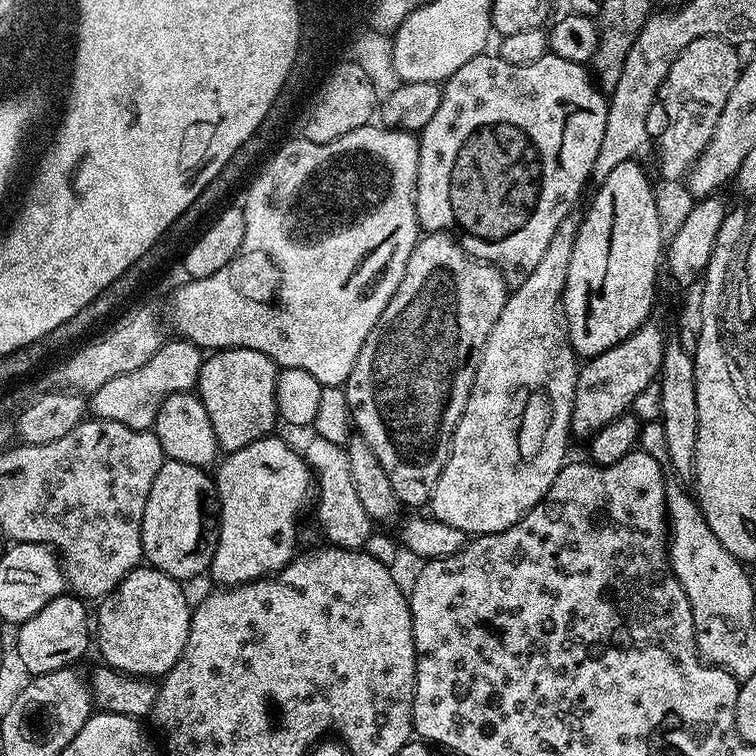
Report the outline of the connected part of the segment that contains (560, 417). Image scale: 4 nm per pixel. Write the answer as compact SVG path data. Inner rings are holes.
M569 214L562 222L558 222L558 230L554 230L554 238L550 238L550 246L546 246L538 266L534 266L534 270L530 270L530 278L526 278L526 282L515 285L509 291L506 306L502 306L502 314L498 314L498 322L494 322L494 326L484 343L484 351L478 357L476 377L472 383L472 389L468 395L462 418L457 422L456 429L452 435L452 449L448 451L446 466L442 470L442 474L432 491L432 499L430 501L430 509L432 508L432 512L430 511L431 519L446 522L446 526L458 526L458 530L462 530L466 534L501 532L510 526L514 526L514 522L521 520L547 494L554 482L554 478L559 474L561 468L564 467L566 463L564 455L568 452L568 440L570 441L570 429L572 426L572 403L576 393L578 357L572 348L571 342L568 341L568 334L562 319L562 301L564 298L564 287L566 286L566 273L570 270L570 254L574 254L577 227L577 217L572 214Z

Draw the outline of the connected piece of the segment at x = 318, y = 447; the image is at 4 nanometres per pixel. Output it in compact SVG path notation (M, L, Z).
M315 435L304 449L304 457L316 479L318 492L318 518L323 523L322 530L333 547L361 551L374 528L354 490L354 482L350 477L350 464L347 451L326 438Z

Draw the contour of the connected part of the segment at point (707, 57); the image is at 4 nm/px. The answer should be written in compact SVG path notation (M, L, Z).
M703 36L690 42L690 46L686 46L686 50L682 50L670 66L662 89L667 125L655 145L664 180L687 177L689 168L700 157L702 150L706 150L714 134L714 126L718 126L722 106L726 106L730 90L734 90L734 82L738 82L740 77L742 59L736 52L739 52L737 45L727 40Z

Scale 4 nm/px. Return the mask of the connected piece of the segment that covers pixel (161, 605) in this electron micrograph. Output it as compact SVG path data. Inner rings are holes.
M138 566L130 574L126 574L126 578L122 578L122 582L113 590L109 596L105 596L103 600L99 601L98 608L100 613L95 613L94 616L94 632L100 635L100 652L104 655L103 663L110 668L116 668L120 672L129 672L132 676L143 676L145 678L160 678L169 672L178 662L178 658L182 654L182 650L186 646L186 638L188 637L188 627L192 621L192 608L188 600L184 597L181 581L174 580L172 577L159 572L157 568L151 566Z

